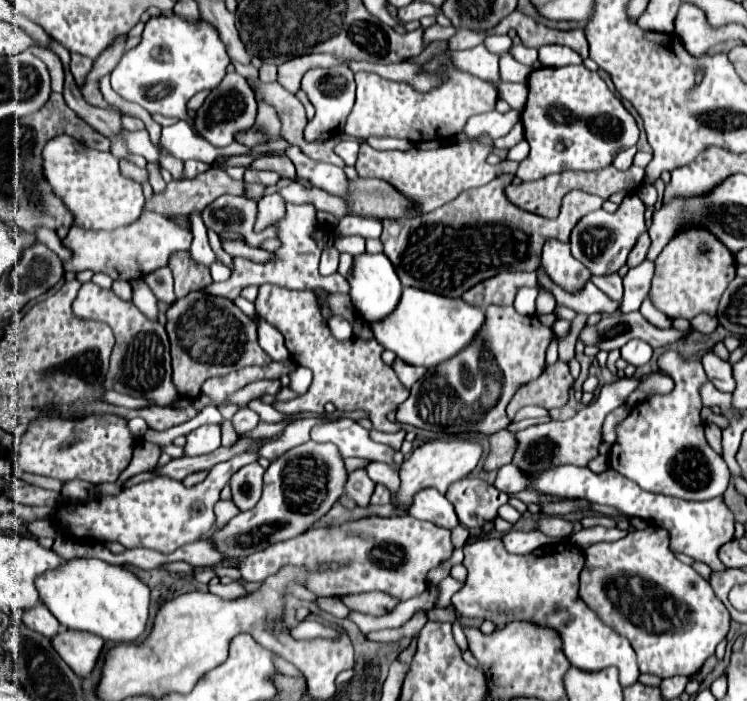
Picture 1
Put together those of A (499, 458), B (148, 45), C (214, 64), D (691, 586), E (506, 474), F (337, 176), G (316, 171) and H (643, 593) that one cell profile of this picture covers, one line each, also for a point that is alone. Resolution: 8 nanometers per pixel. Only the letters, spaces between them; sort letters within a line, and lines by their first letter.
A
B C
D H
E
F G

